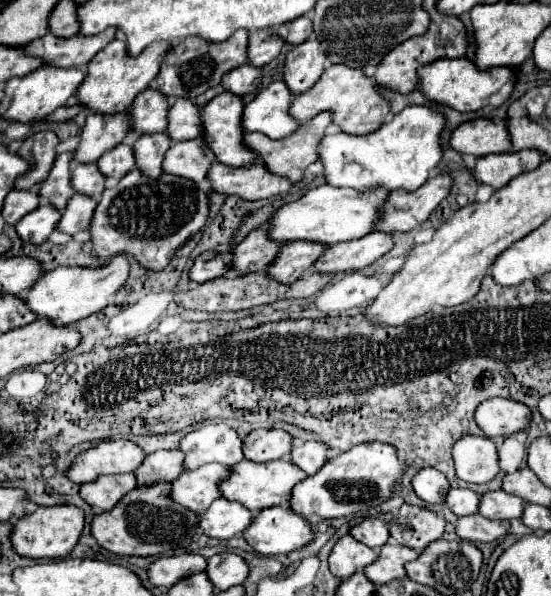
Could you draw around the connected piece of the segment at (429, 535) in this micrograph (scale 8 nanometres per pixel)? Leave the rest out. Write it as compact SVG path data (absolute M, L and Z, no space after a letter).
M402 504L400 512L392 518L390 536L408 548L424 550L430 542L438 540L444 532L444 518L428 508Z

